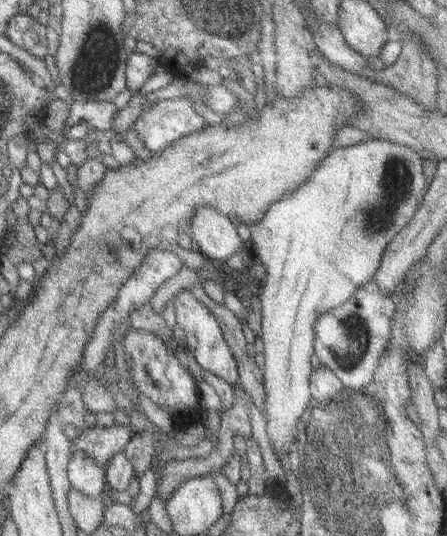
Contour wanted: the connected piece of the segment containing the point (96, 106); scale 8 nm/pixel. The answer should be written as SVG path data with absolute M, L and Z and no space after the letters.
M93 100L89 102L73 101L66 119L66 129L79 122L87 122L91 130L108 131L113 124L113 117L118 111L113 102Z

